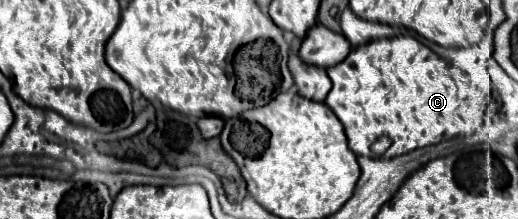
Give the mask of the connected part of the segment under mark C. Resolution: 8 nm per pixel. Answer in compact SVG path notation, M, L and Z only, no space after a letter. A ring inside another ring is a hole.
M412 36L362 44L344 62L328 68L328 76L332 90L324 102L344 124L348 146L358 156L374 156L370 144L380 136L392 140L384 158L394 158L458 134L474 134L483 125L486 109L495 112L490 117L497 117L499 106L492 97L492 78L487 88L491 92L480 92L466 72L442 60Z

